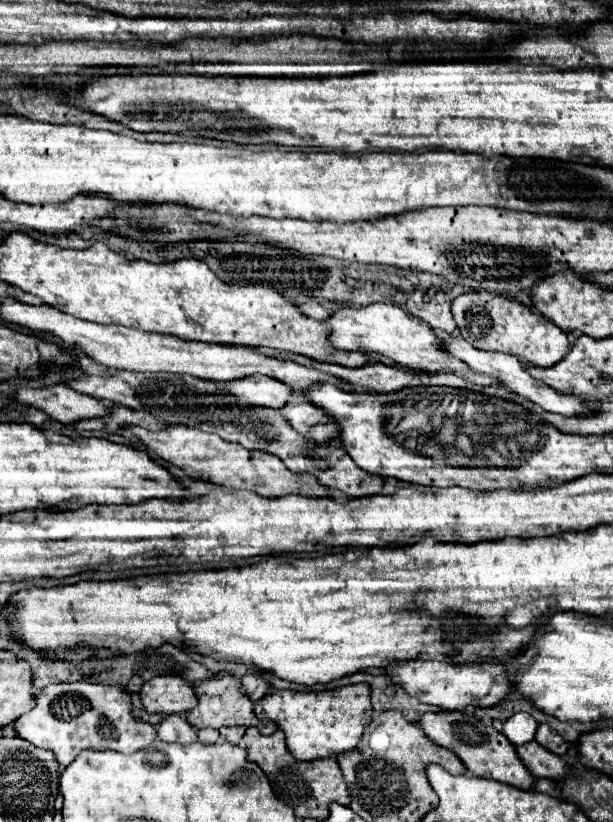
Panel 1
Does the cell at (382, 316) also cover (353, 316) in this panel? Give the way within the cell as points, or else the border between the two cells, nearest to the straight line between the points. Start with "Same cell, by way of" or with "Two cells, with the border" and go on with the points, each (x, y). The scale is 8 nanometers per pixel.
Same cell, by way of (367, 319)

